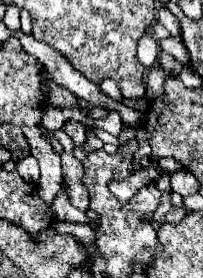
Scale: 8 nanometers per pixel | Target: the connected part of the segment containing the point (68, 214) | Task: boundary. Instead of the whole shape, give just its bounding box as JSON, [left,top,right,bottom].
[52,185,93,223]

